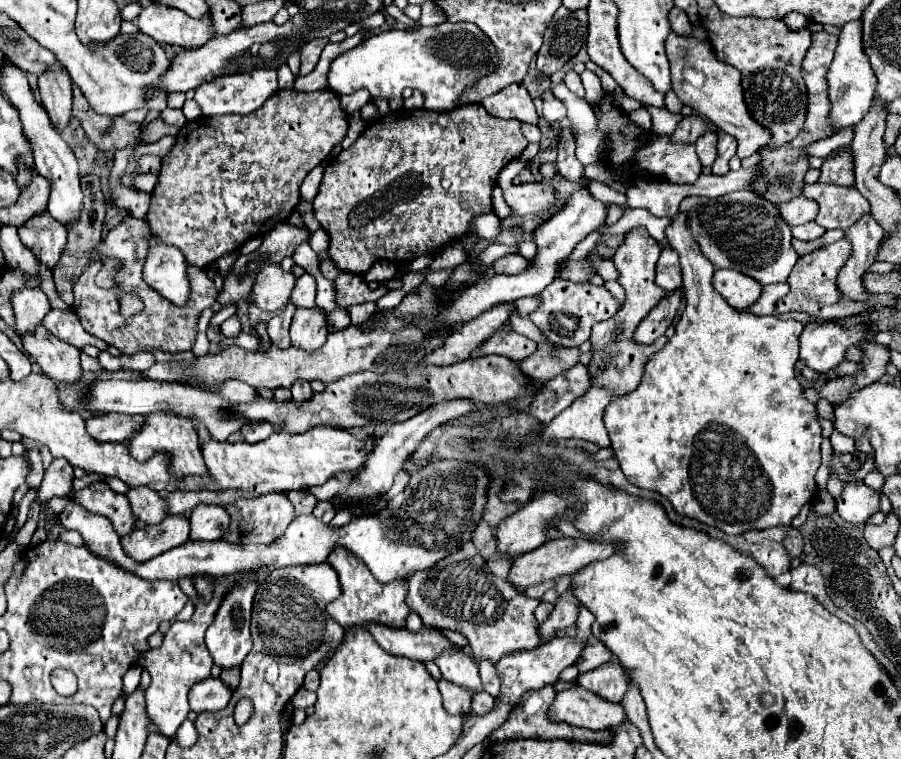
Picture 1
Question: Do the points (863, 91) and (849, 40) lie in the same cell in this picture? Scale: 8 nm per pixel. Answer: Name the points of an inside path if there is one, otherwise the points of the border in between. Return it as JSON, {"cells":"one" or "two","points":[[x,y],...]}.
{"cells":"one","points":[[863,66]]}

